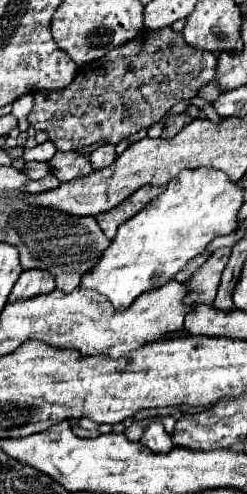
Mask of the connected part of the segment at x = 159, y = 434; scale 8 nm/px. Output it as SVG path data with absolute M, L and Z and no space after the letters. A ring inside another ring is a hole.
M159 421L157 423L151 423L145 429L145 433L143 433L143 437L141 437L139 443L145 445L147 449L151 449L153 453L165 453L165 451L171 451L173 449L173 439L163 429L163 423L159 423Z

